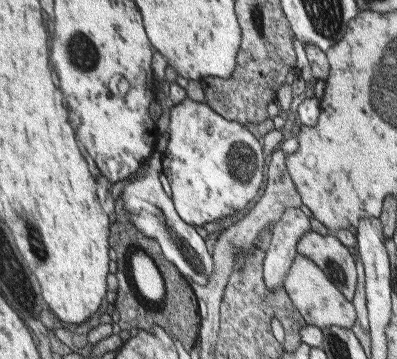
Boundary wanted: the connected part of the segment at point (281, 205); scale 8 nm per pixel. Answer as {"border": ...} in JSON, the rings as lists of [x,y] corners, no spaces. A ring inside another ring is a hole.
{"border":[[[274,149],[272,154],[270,154],[270,161],[268,162],[268,181],[265,182],[265,188],[261,192],[260,200],[254,204],[252,209],[249,210],[243,218],[236,221],[234,220],[233,224],[222,231],[220,237],[214,243],[213,251],[210,254],[213,259],[213,271],[211,271],[205,284],[200,285],[199,283],[194,283],[189,280],[189,286],[194,292],[194,295],[204,301],[208,319],[212,317],[212,319],[210,319],[212,325],[218,325],[219,303],[221,302],[227,279],[231,271],[235,268],[236,255],[240,255],[242,251],[252,247],[252,242],[255,241],[256,235],[262,232],[262,229],[265,227],[270,226],[274,221],[278,221],[287,207],[300,207],[301,199],[288,175],[285,166],[285,156],[286,154],[283,153],[282,150]]]}

